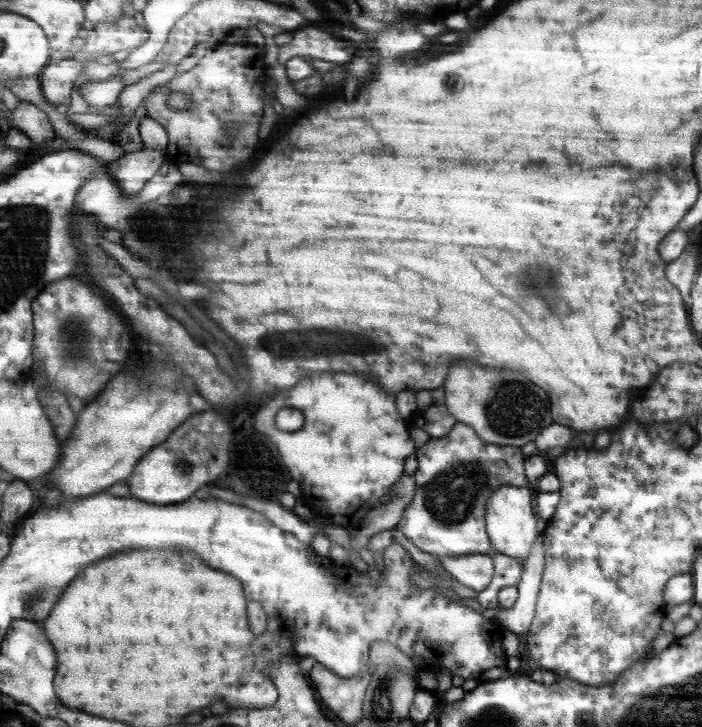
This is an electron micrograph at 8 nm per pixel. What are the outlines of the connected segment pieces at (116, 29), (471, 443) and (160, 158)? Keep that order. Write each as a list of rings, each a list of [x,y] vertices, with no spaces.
[[[121,16],[120,22],[96,25],[90,36],[85,38],[83,52],[96,52],[98,55],[138,48],[148,39],[148,33],[138,24],[134,16]]]
[[[456,422],[446,436],[430,439],[415,452],[418,457],[418,470],[413,475],[416,480],[414,497],[408,508],[404,509],[402,520],[395,528],[400,530],[412,544],[422,552],[428,552],[442,560],[442,557],[486,554],[493,560],[495,574],[486,589],[479,592],[476,599],[485,609],[500,611],[499,592],[504,587],[516,587],[522,579],[523,565],[510,556],[500,554],[492,545],[487,533],[487,502],[500,487],[519,485],[520,488],[530,486],[529,478],[524,474],[524,454],[520,447],[488,444],[471,425]]]
[[[144,147],[140,151],[122,154],[118,160],[110,163],[108,169],[128,196],[136,196],[146,182],[159,172],[158,168],[164,162],[172,162],[166,149]]]

